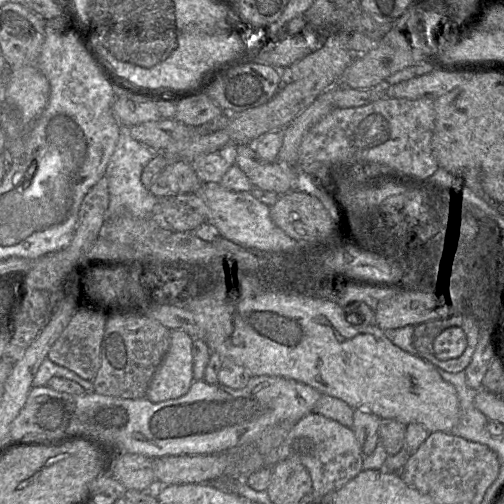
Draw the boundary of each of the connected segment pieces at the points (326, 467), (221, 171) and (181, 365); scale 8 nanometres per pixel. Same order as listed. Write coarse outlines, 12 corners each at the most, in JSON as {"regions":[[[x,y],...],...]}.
{"regions":[[[311,412],[264,467],[286,459],[324,498],[363,471],[352,428]],[[236,145],[191,163],[202,183],[219,183],[235,164]],[[170,332],[145,397],[186,394],[194,381],[193,338]]]}

